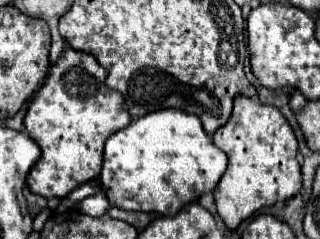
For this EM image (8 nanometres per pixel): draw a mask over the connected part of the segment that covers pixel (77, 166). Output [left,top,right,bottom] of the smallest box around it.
[24,48,130,198]

